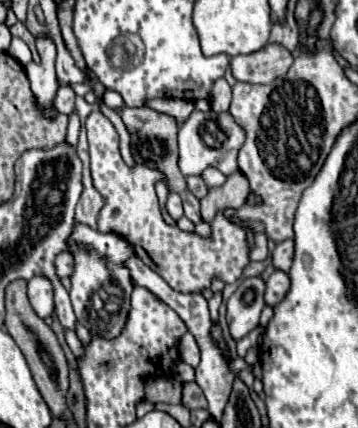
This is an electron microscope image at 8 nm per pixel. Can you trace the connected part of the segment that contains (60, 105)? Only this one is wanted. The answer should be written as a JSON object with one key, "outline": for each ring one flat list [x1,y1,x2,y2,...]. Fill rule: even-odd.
{"outline":[[60,87,54,95,54,109,58,109,58,113,70,115,74,111,74,91,70,87]]}

